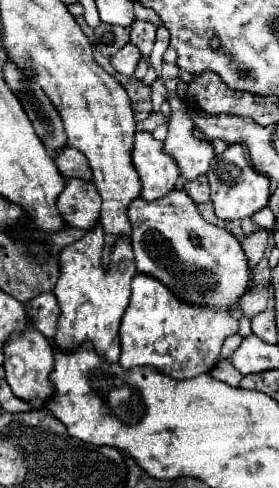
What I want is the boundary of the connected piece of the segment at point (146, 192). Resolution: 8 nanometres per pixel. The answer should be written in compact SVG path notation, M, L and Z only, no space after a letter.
M135 132L131 158L145 200L157 200L179 184L177 162L163 150L163 142L155 140L151 132Z

